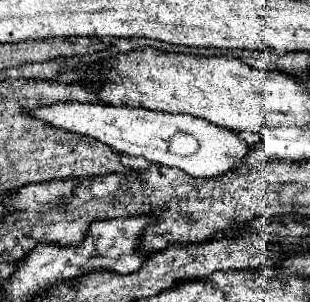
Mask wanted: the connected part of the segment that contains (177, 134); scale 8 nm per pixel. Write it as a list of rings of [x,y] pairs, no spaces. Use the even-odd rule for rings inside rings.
[[[56,102],[52,106],[30,108],[28,114],[56,128],[90,136],[106,146],[112,146],[120,154],[142,156],[152,164],[164,164],[184,170],[190,176],[216,178],[232,170],[248,152],[248,144],[238,138],[236,132],[210,124],[190,114],[170,114],[148,108],[110,106],[110,104],[80,104],[80,102]]]

